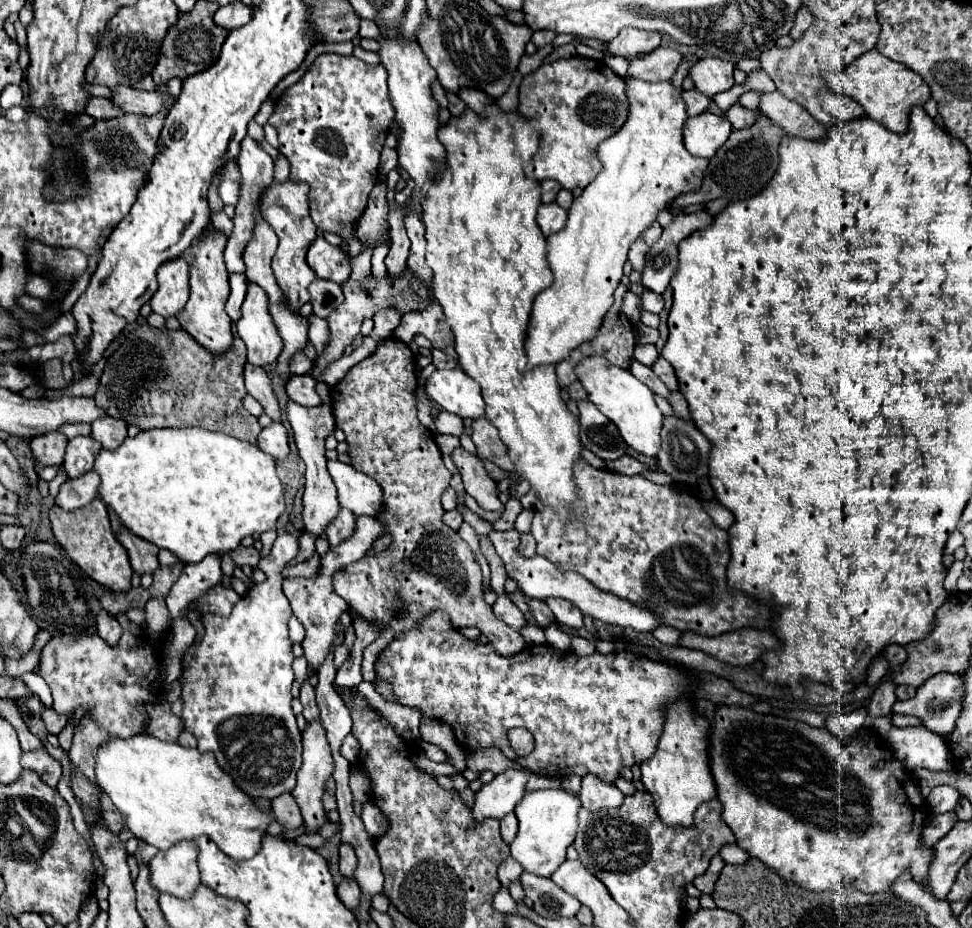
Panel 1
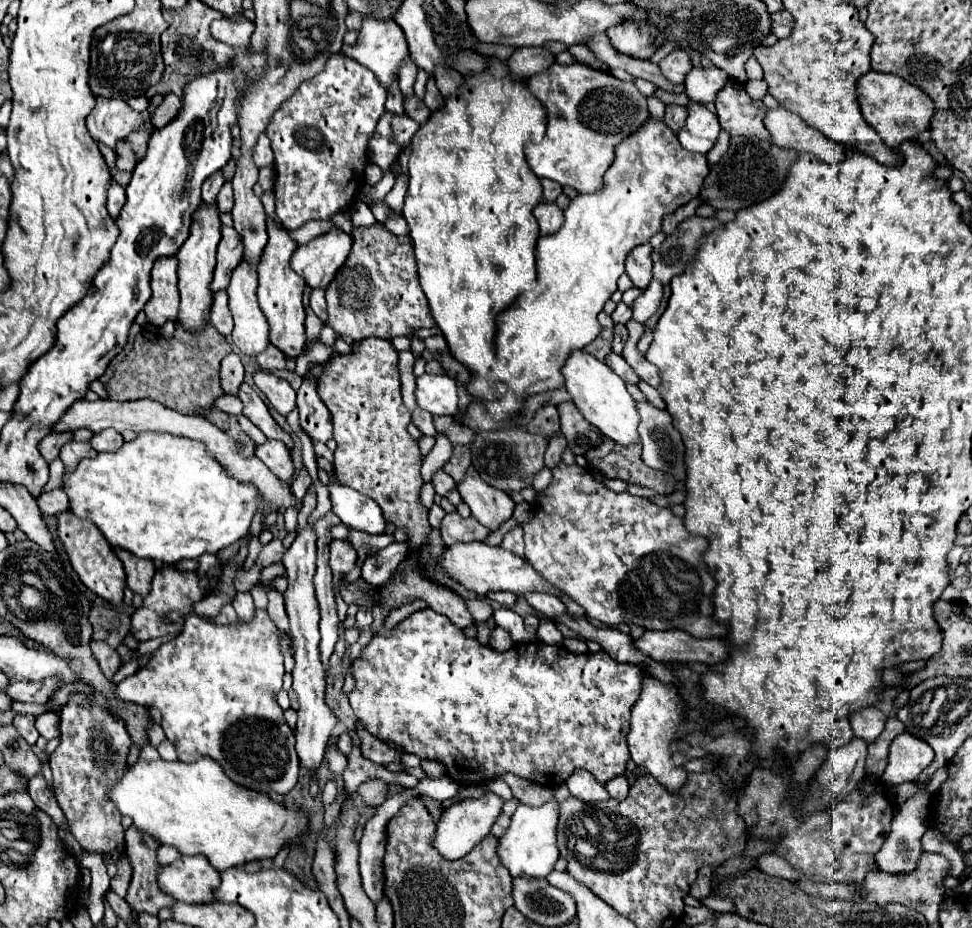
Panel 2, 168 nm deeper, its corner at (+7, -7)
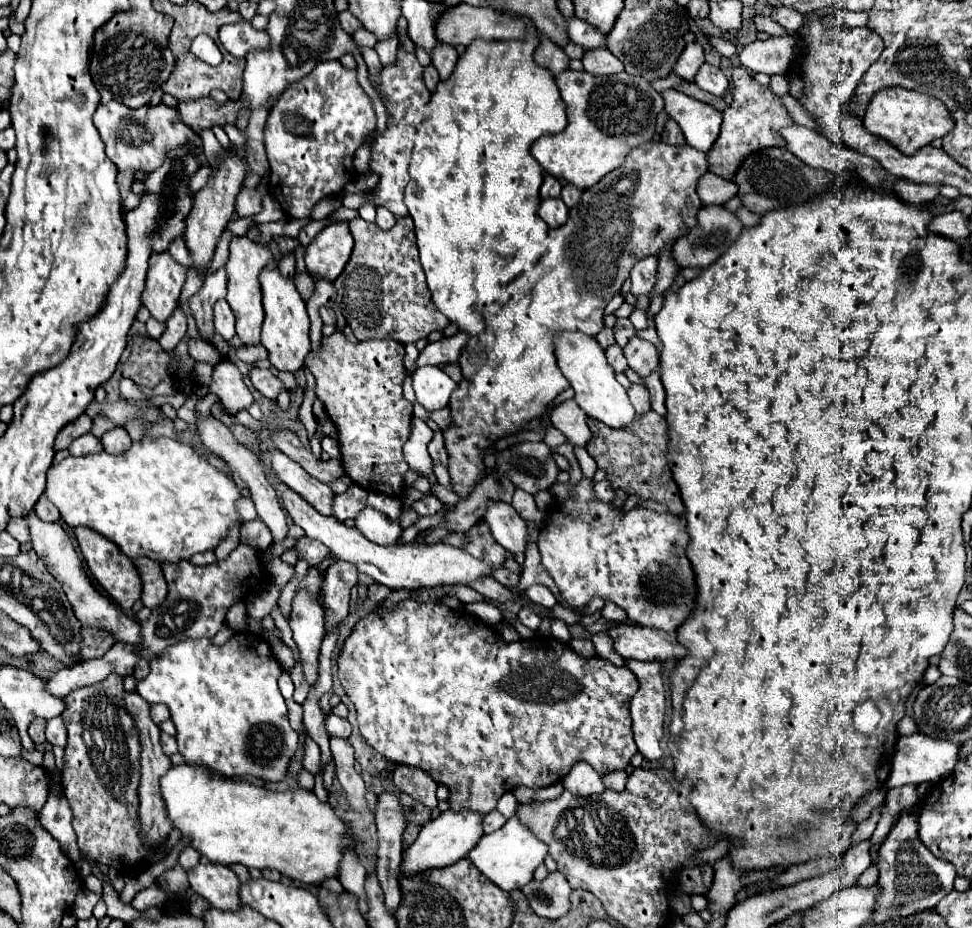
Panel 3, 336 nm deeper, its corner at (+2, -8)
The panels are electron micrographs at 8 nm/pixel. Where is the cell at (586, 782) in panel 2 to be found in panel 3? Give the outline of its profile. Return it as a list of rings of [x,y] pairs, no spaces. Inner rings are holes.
[[[579,761],[577,765],[573,765],[561,783],[567,791],[571,791],[575,795],[583,795],[583,797],[593,795],[593,793],[601,793],[605,789],[599,773],[595,773],[595,769],[591,765],[587,765],[585,761]]]

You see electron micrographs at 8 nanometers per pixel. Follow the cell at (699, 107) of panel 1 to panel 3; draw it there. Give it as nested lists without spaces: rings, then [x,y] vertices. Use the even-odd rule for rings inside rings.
[[[673,119],[667,121],[665,131],[663,131],[663,137],[665,137],[665,141],[669,145],[685,145],[685,135],[683,135],[683,131],[679,129],[679,125]]]

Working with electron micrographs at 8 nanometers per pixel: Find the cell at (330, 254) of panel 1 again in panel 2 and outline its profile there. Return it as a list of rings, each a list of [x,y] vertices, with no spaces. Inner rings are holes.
[[[330,230],[292,254],[292,268],[310,288],[326,288],[352,250],[352,238],[340,230]]]

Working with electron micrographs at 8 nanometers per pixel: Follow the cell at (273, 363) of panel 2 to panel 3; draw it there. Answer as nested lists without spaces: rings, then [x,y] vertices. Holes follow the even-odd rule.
[[[243,345],[235,349],[235,357],[245,363],[255,363],[255,361],[267,359],[267,351],[263,349],[263,345]]]

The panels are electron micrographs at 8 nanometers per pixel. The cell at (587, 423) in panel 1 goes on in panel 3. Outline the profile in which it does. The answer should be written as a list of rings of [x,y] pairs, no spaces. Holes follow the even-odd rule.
[[[565,401],[551,411],[551,423],[559,429],[571,445],[585,445],[591,439],[585,411],[573,401]]]

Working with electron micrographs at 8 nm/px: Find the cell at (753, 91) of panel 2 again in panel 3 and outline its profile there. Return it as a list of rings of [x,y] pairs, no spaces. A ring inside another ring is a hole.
[[[773,75],[769,87],[771,87],[771,91],[773,91],[775,95],[787,95],[787,93],[789,93],[787,75]]]

